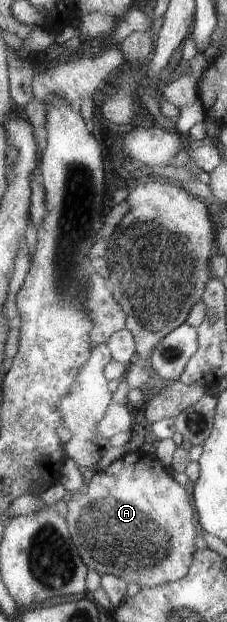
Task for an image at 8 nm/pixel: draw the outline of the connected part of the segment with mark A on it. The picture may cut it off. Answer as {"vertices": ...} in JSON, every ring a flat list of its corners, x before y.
{"vertices":[[142,449,127,453,105,470,96,472,87,493,75,495,68,503,68,521,74,541,79,546,90,569,102,575,110,573,136,582,142,588,160,587,184,579,190,573,198,547,201,526,198,511,192,505,192,495,182,483,174,478,170,467,155,454,144,453]]}

